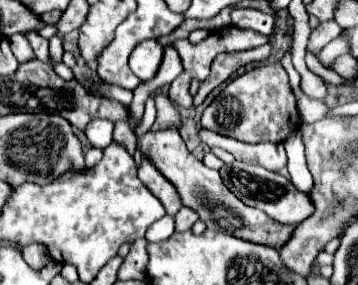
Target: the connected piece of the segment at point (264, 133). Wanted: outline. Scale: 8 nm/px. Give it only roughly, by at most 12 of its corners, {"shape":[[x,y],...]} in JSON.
{"shape":[[279,62],[231,80],[201,124],[285,142],[301,116]]}

